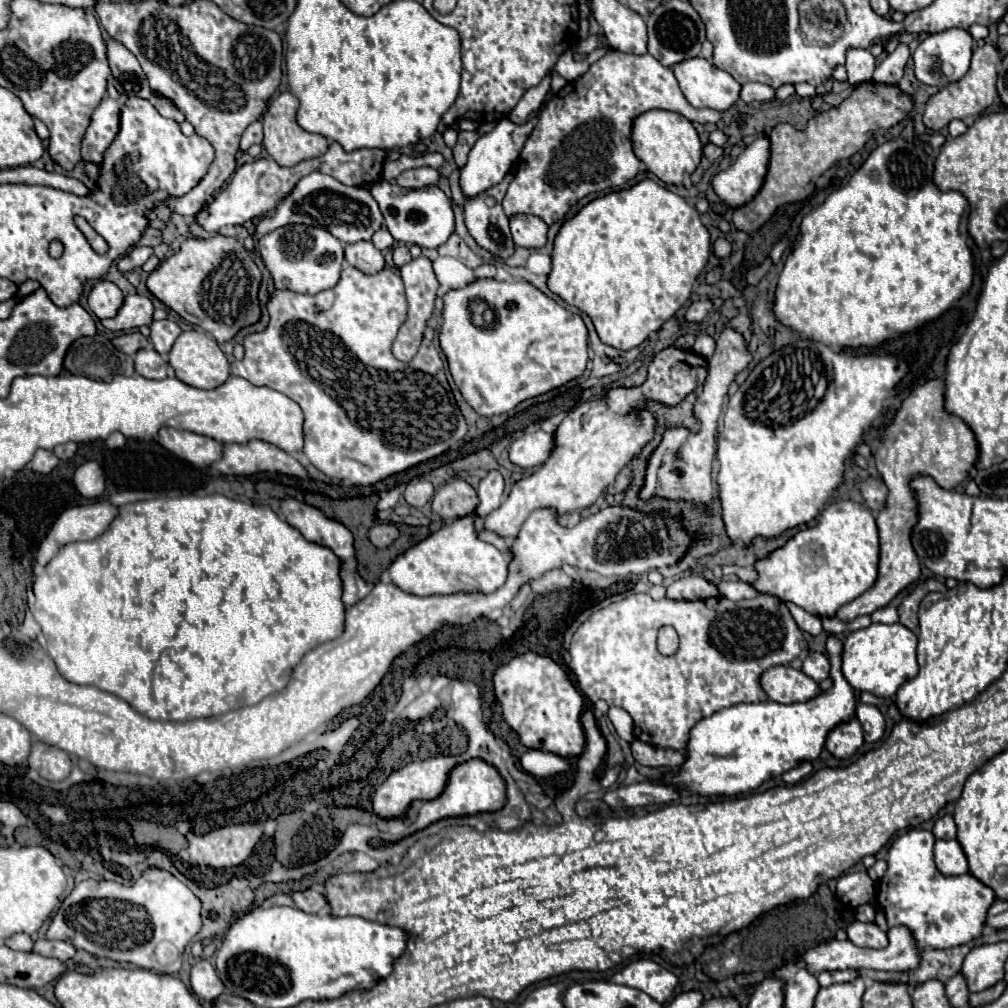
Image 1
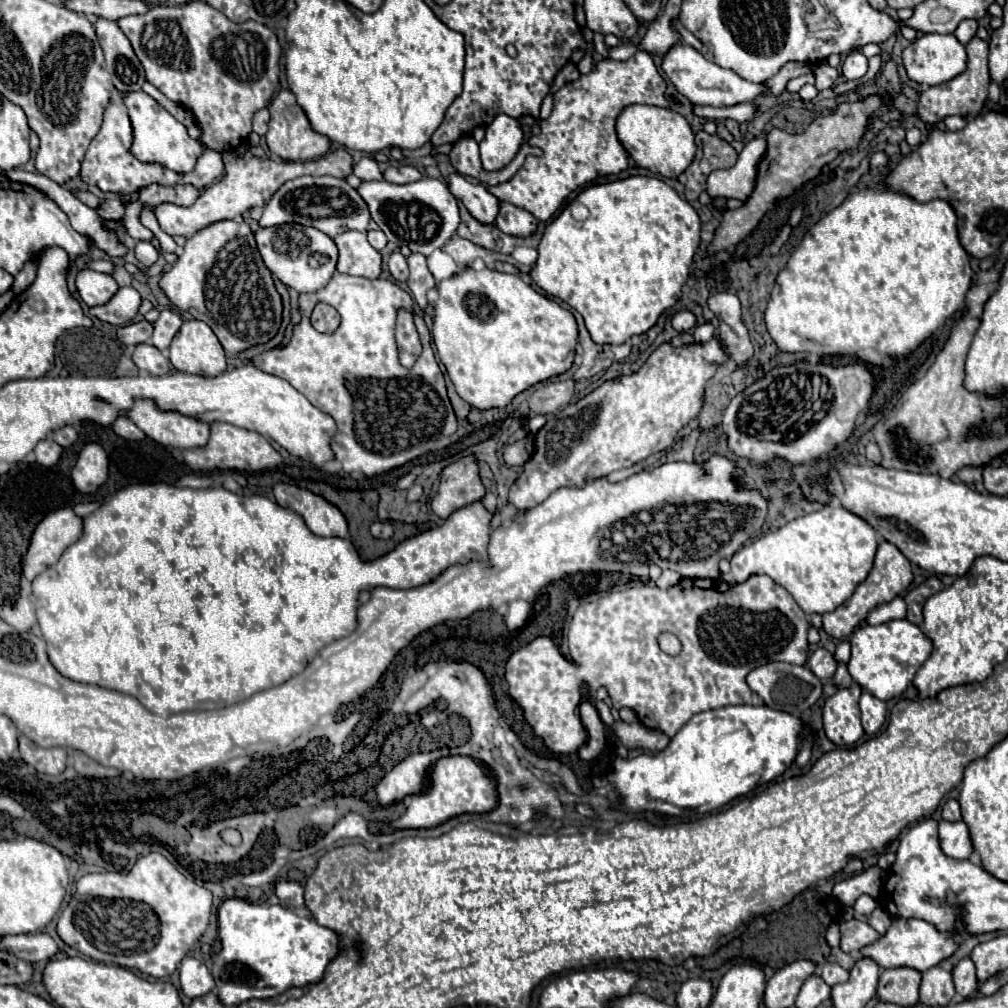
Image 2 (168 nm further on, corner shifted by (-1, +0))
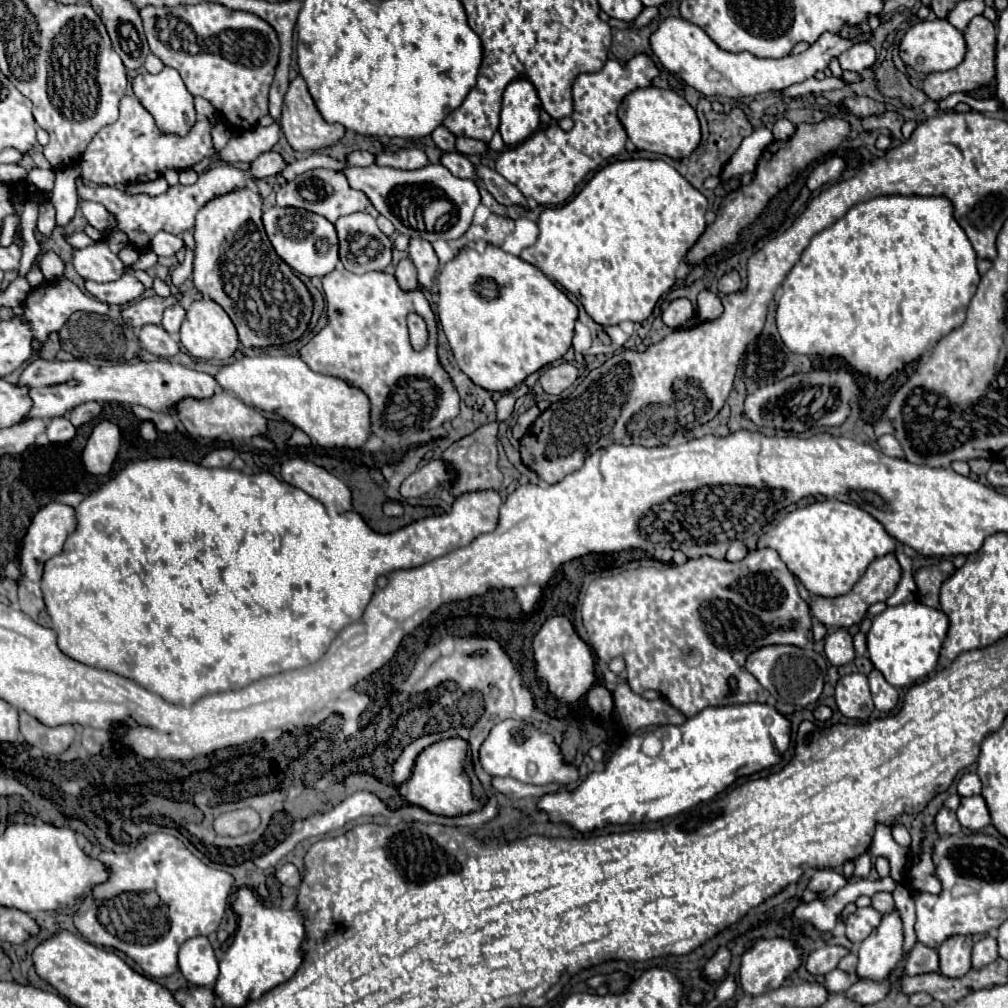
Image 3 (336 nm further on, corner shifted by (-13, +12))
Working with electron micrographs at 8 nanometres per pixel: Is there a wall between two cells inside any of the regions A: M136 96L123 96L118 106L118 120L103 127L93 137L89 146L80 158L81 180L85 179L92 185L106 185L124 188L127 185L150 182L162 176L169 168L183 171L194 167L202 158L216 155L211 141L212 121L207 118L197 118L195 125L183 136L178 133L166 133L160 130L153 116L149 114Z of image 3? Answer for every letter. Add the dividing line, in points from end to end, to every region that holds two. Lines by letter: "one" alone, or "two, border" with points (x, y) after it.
A: one

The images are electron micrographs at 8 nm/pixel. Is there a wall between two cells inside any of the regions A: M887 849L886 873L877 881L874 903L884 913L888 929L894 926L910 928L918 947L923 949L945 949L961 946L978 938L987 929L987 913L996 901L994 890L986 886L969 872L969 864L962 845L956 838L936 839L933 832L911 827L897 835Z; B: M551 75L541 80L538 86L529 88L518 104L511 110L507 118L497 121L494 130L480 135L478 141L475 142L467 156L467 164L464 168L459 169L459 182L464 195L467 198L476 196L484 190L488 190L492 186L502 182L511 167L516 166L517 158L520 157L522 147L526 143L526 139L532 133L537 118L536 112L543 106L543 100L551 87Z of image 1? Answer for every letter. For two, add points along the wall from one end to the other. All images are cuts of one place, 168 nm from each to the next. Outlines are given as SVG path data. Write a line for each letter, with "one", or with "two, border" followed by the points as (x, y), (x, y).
A: two, border (936, 839), (932, 848), (935, 866), (948, 875), (958, 875), (968, 871)
B: two, border (534, 115), (532, 114), (523, 123), (515, 123), (507, 117)

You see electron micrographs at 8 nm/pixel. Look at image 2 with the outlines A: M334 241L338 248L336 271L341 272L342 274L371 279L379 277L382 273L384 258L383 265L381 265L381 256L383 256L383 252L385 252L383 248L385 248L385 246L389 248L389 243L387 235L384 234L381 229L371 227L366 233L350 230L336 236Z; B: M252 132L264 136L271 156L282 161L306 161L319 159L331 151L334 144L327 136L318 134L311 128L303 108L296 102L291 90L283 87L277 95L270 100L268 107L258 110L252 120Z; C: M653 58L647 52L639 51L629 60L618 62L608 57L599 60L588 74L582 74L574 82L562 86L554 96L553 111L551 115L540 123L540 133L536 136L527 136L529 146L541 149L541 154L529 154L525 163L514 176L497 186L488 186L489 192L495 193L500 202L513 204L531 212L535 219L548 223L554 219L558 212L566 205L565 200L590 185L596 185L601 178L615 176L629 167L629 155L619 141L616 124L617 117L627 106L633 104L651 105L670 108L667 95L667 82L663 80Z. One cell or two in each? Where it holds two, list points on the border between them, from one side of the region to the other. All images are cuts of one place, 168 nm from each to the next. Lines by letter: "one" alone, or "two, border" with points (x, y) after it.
A: two, border (366, 233), (366, 239), (382, 252)
B: two, border (268, 107), (269, 118), (265, 136)
C: one

